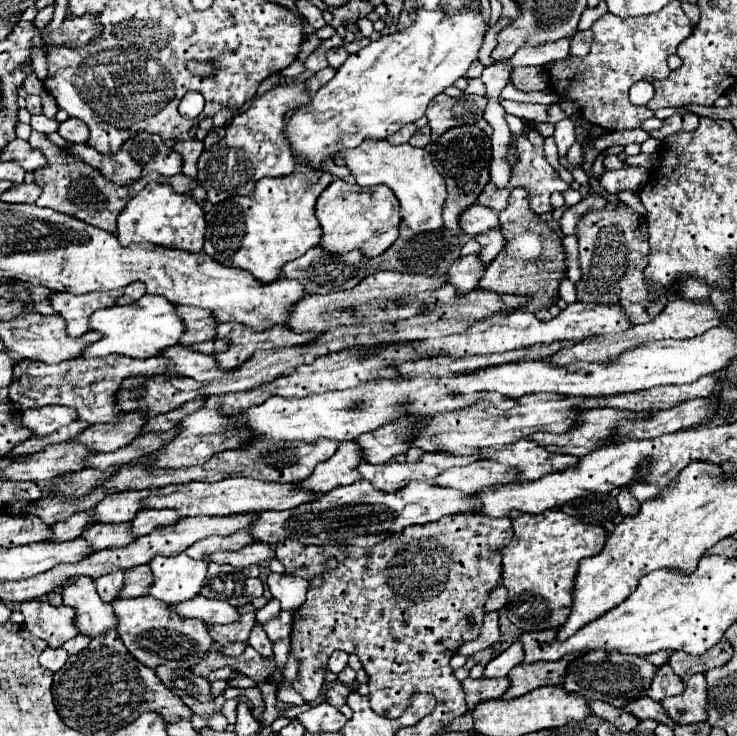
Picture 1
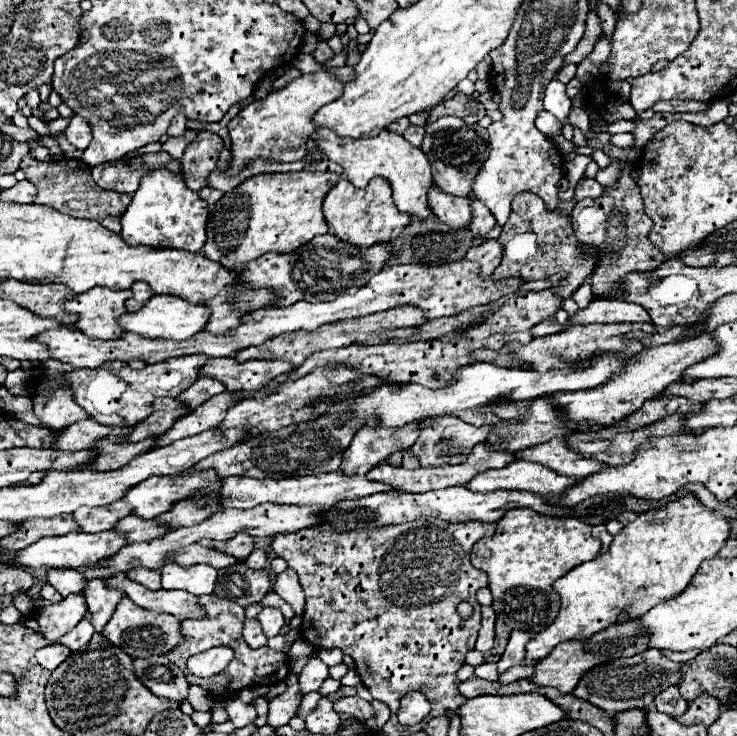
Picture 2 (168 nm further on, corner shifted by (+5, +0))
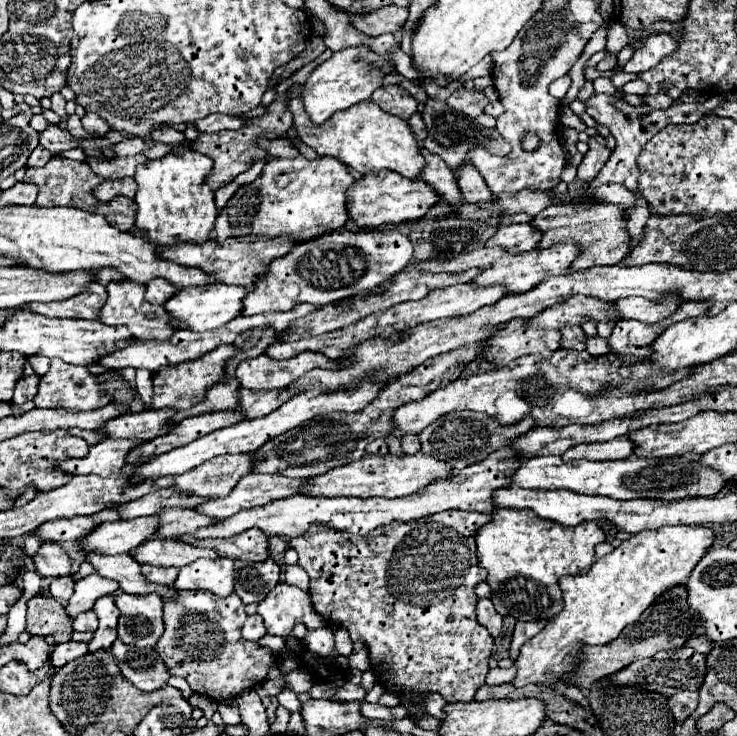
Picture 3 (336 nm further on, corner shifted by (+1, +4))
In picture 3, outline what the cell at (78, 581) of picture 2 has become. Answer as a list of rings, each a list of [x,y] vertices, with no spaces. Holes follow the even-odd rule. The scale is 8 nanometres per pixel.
[[[44,541],[38,549],[38,553],[32,557],[36,571],[42,577],[66,577],[72,575],[72,563],[62,545]]]

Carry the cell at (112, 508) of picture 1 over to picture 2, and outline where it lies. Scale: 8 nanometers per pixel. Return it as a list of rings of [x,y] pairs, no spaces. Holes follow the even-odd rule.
[[[214,471],[176,477],[150,477],[128,489],[122,495],[122,501],[132,507],[132,515],[138,515],[142,519],[154,519],[162,511],[168,511],[170,505],[178,499],[184,499],[198,491],[216,491],[218,483],[220,477],[214,475]]]

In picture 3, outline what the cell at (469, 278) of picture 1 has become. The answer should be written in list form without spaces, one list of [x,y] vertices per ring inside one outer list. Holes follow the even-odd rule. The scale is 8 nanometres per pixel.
[[[514,223],[508,227],[500,227],[496,235],[486,243],[486,247],[504,247],[504,249],[520,249],[520,251],[530,251],[532,247],[538,245],[542,239],[542,231],[532,227],[530,223]]]

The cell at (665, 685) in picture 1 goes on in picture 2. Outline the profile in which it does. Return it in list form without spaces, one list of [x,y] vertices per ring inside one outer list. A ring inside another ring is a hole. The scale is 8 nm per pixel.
[[[666,687],[662,693],[656,695],[654,699],[656,703],[656,709],[662,711],[662,713],[668,713],[670,717],[678,717],[686,711],[688,703],[682,699],[682,695],[678,695],[678,687]]]

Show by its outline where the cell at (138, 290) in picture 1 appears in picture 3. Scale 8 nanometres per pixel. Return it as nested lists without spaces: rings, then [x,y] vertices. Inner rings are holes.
[[[154,279],[146,287],[148,287],[146,289],[146,301],[154,303],[154,305],[164,305],[172,295],[178,293],[178,287],[174,287],[166,279]]]

